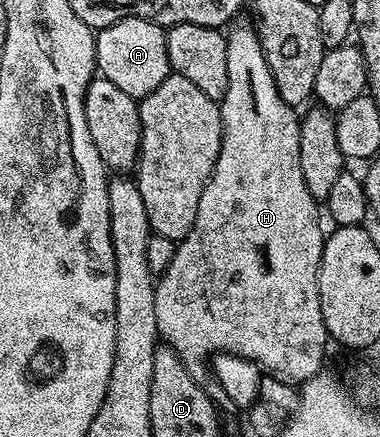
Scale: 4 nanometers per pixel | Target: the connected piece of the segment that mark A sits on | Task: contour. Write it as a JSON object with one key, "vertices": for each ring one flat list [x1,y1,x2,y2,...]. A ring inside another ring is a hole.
{"vertices":[[134,16,116,20,111,26,96,33,96,71,105,76,107,82,115,82,119,90,124,90,126,94,131,94,135,98,151,94,151,90,155,90,159,82,171,75,165,34,166,29,150,20]]}

